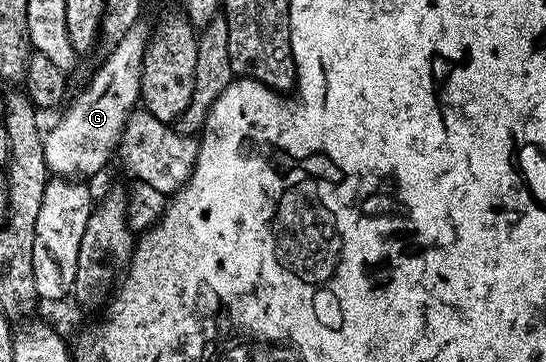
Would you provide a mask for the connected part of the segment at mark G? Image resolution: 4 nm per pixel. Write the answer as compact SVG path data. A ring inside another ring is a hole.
M137 22L121 43L99 64L87 88L71 103L71 108L59 119L59 124L46 132L43 140L48 172L55 177L87 177L95 175L116 154L123 127L132 115L141 96L141 69L147 51L149 31ZM136 103L136 104L135 104Z

